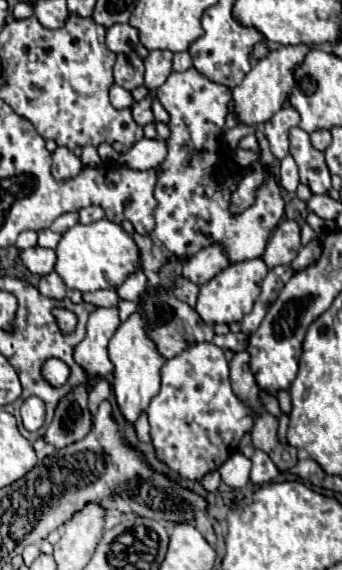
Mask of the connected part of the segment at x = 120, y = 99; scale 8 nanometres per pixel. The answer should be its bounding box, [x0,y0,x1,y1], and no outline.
[110,85,134,109]

